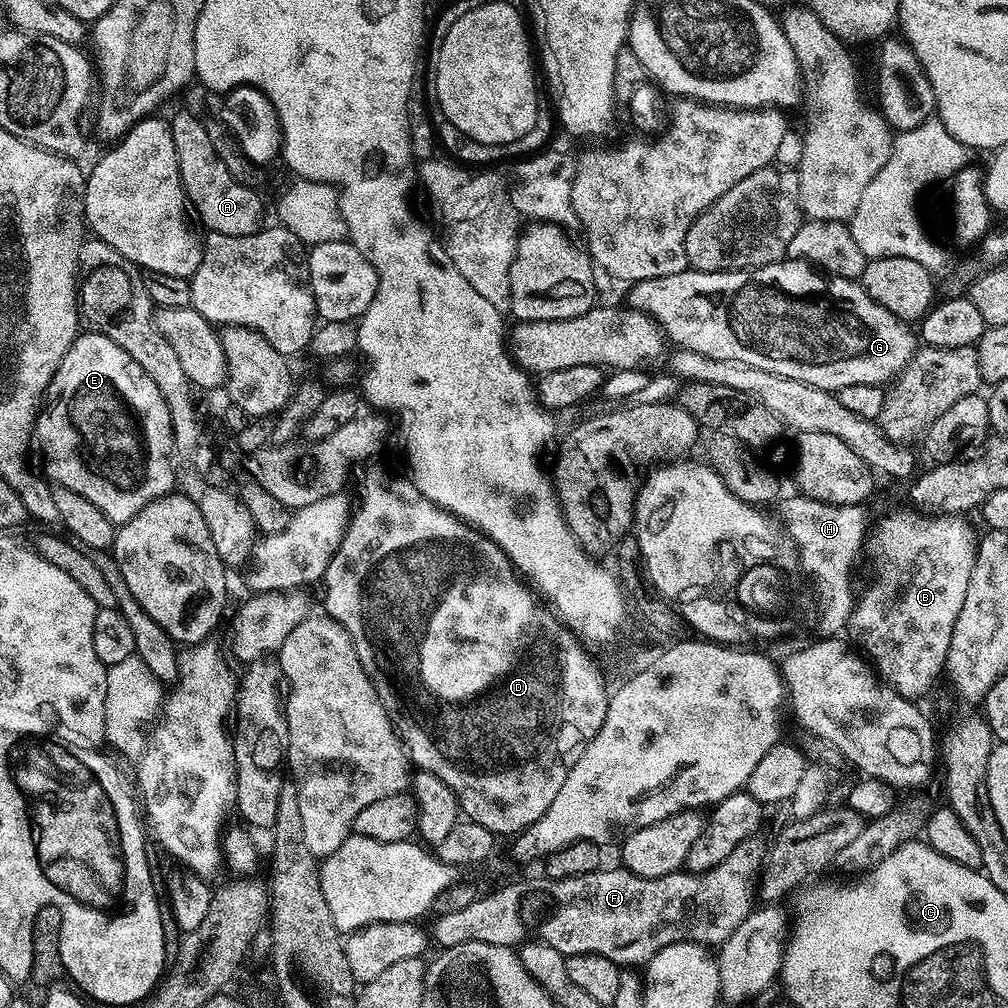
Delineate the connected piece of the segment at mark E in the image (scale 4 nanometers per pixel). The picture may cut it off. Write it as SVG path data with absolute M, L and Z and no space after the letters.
M101 332L85 333L77 335L50 382L36 418L34 440L40 443L44 455L43 475L53 485L74 490L74 494L94 502L112 524L119 526L176 488L170 410L150 374L122 346L110 342Z

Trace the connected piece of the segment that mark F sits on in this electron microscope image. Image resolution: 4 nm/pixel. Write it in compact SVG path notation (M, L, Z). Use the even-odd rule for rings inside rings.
M753 838L730 850L730 854L709 872L671 872L662 878L635 876L623 866L601 867L599 871L561 880L540 878L532 884L532 908L540 921L536 924L535 935L544 943L554 946L566 956L574 954L602 954L610 962L621 966L647 965L652 955L671 944L691 942L705 946L719 946L742 926L742 922L753 909L752 896L754 880L751 878L761 869L766 848Z

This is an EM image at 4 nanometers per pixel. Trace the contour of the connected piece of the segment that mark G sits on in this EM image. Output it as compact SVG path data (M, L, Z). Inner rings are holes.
M785 258L778 264L743 272L689 270L662 278L638 280L631 288L627 303L639 312L647 312L681 349L715 360L746 362L758 370L794 378L827 392L837 393L842 386L887 385L907 369L918 351L913 329L911 332L908 329L911 327L890 314L886 306L878 306L878 302L866 294L863 283L829 276L806 260Z

